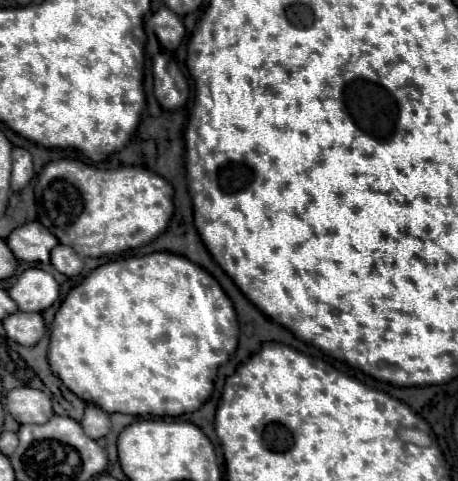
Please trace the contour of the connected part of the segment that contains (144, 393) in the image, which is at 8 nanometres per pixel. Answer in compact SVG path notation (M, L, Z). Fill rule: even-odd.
M166 251L150 253L150 255L142 255L142 257L124 257L124 259L116 259L116 261L110 261L110 263L104 263L104 265L96 267L78 287L74 287L66 295L60 305L60 309L56 311L56 317L54 317L54 323L52 323L52 331L50 331L50 347L48 347L48 361L50 361L52 371L82 401L94 403L94 405L102 407L108 413L176 417L176 415L184 415L184 413L192 413L192 411L200 409L204 405L204 401L210 397L212 389L214 389L214 379L218 375L218 367L222 363L226 363L228 355L232 355L236 351L239 330L238 319L234 307L232 307L232 301L222 291L220 283L210 273L206 273L204 277L202 275L204 275L204 269L200 265L192 263L190 259L186 259L182 255L166 253Z

